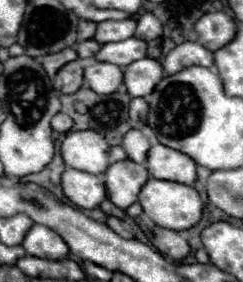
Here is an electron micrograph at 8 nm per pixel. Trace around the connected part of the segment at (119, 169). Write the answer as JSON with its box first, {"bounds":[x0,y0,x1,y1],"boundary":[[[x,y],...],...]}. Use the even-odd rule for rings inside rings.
{"bounds":[106,160,148,210],"boundary":[[[122,160],[112,164],[106,174],[106,190],[108,198],[122,210],[136,202],[142,186],[148,180],[148,170],[144,164],[136,164],[132,160]]]}

